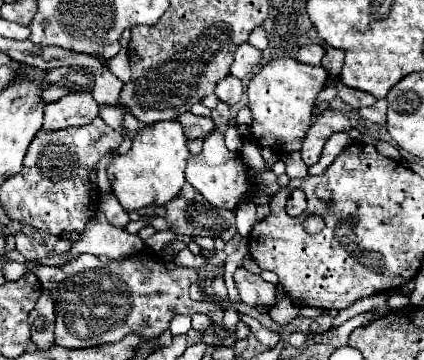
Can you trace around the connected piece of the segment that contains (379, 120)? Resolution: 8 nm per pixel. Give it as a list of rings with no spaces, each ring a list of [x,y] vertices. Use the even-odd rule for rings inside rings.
[[[379,99],[377,103],[373,103],[371,107],[361,107],[359,109],[359,115],[371,123],[377,123],[377,125],[385,125],[385,115],[387,115],[387,101],[385,99]]]

